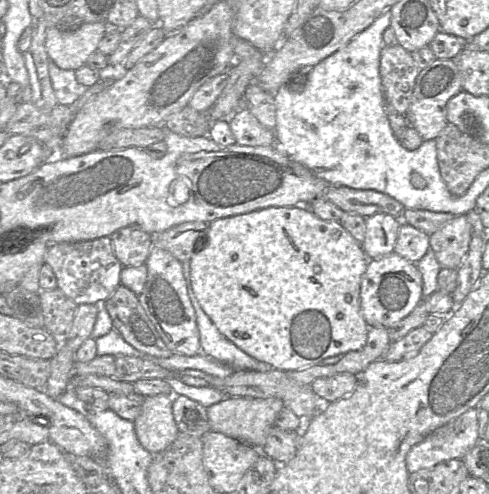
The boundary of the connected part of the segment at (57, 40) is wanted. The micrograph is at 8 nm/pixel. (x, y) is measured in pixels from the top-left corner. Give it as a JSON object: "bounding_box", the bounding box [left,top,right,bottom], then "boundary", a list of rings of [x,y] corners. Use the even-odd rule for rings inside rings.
{"bounding_box":[46,22,105,70],"boundary":[[[105,22],[86,23],[73,30],[48,27],[46,49],[49,58],[61,69],[77,70],[95,53],[105,35]]]}

